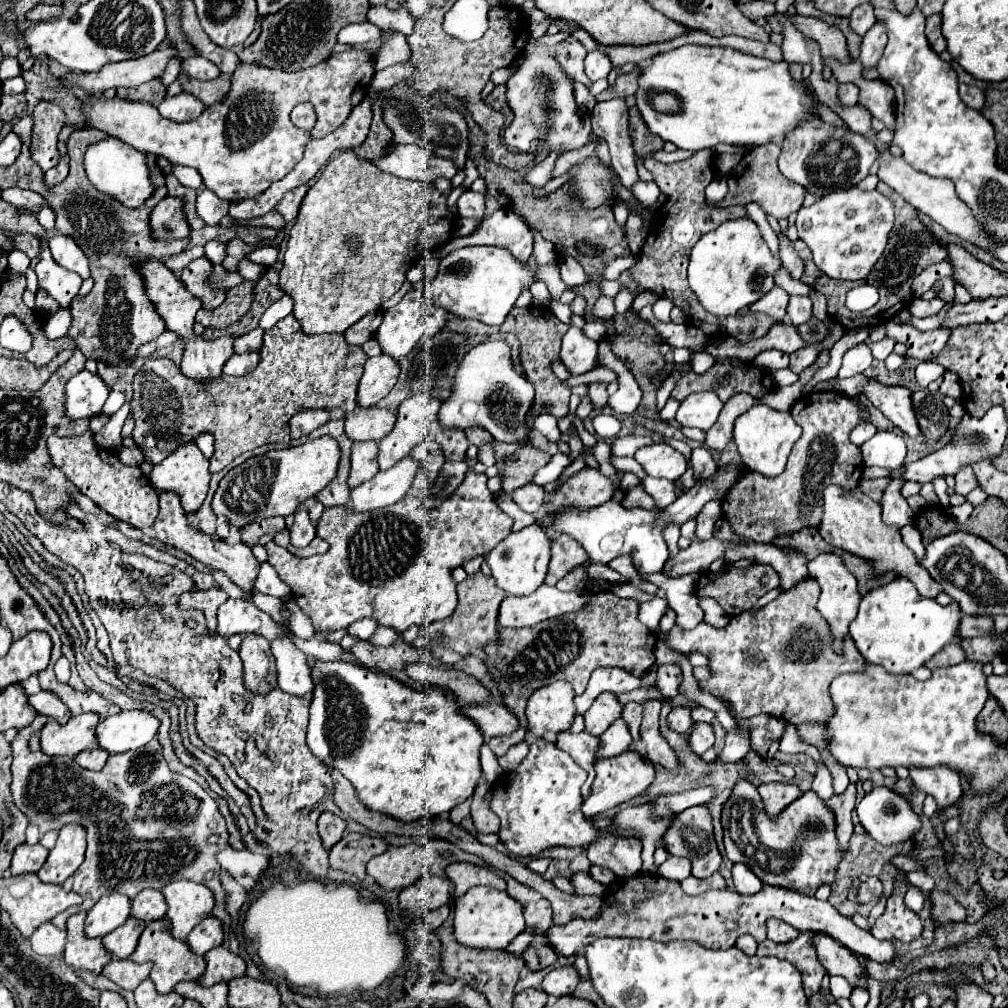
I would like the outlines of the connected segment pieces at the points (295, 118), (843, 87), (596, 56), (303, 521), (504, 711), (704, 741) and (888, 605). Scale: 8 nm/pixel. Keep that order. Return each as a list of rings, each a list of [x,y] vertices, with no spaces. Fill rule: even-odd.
[[[302,103],[291,112],[292,122],[299,128],[310,132],[316,120],[315,111],[310,103]]]
[[[840,84],[838,86],[838,102],[840,102],[840,106],[848,106],[848,108],[852,108],[852,106],[856,106],[858,104],[858,92],[860,92],[860,88],[856,86],[856,84]]]
[[[598,48],[588,52],[588,56],[586,56],[586,76],[592,82],[596,82],[600,78],[606,78],[610,74],[610,70],[612,70],[612,62],[610,62],[606,52],[602,52]]]
[[[300,508],[296,514],[294,514],[294,524],[290,528],[290,542],[298,548],[302,546],[308,546],[312,542],[312,538],[316,536],[316,530],[310,522],[310,516],[308,516],[308,510],[306,508]]]
[[[496,702],[468,706],[468,708],[462,708],[462,712],[468,714],[468,716],[472,716],[472,720],[476,724],[480,724],[480,730],[484,732],[486,738],[512,734],[520,726],[518,718],[506,706],[496,704]]]
[[[694,722],[692,732],[688,736],[688,742],[690,742],[690,748],[698,756],[702,756],[702,752],[708,750],[714,744],[714,730],[712,730],[712,726],[706,724],[706,722]]]
[[[896,578],[872,592],[862,602],[858,616],[850,624],[850,636],[868,664],[878,664],[890,674],[910,674],[926,664],[946,644],[960,642],[960,604],[938,604],[934,598],[918,594],[908,578]]]

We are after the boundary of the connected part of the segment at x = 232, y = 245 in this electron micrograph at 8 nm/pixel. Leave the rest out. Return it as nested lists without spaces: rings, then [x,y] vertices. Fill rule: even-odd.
[[[232,238],[228,242],[228,256],[224,260],[226,270],[236,270],[236,264],[250,252],[250,246],[244,244],[240,238]]]

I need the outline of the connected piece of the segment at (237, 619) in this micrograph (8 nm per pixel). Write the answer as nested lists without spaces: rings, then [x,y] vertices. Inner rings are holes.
[[[228,598],[218,608],[218,634],[232,636],[246,632],[256,632],[272,640],[284,630],[278,628],[278,624],[266,612],[258,610],[250,598]]]

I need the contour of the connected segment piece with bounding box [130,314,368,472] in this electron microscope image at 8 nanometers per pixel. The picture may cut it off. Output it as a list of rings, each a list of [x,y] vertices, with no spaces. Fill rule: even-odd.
[[[292,314],[280,320],[274,328],[264,332],[264,344],[260,348],[258,366],[250,374],[240,378],[228,378],[222,374],[216,382],[198,384],[194,380],[188,380],[180,372],[180,368],[168,358],[148,360],[134,374],[132,380],[134,398],[130,406],[132,418],[136,420],[132,438],[144,452],[144,458],[150,458],[154,464],[158,464],[172,450],[176,450],[176,446],[192,442],[198,436],[198,432],[210,432],[216,438],[214,454],[210,458],[210,472],[218,472],[224,466],[228,466],[236,456],[248,450],[254,450],[270,442],[288,442],[290,440],[288,420],[304,408],[328,408],[328,410],[342,408],[346,414],[354,412],[358,408],[358,382],[362,378],[362,366],[366,364],[366,360],[368,356],[364,354],[364,350],[360,346],[346,344],[342,334],[314,334],[314,336],[304,334],[300,322]]]

